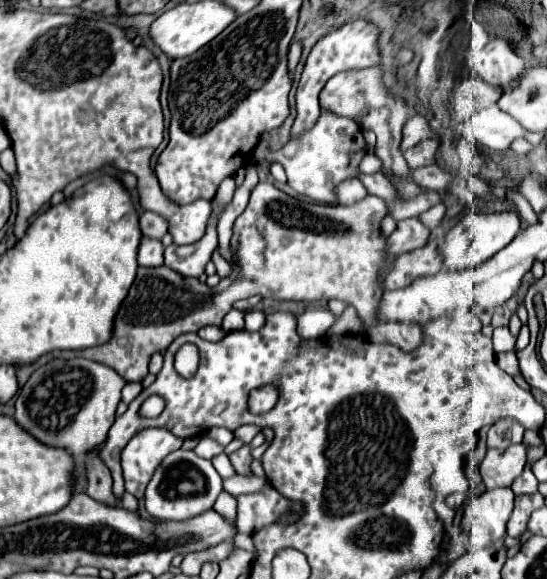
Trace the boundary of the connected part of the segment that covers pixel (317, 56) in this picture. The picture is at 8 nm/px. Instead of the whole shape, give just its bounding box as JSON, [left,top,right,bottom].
[292,23,380,135]

